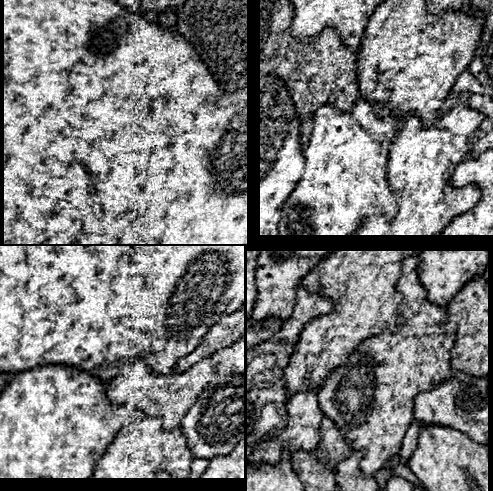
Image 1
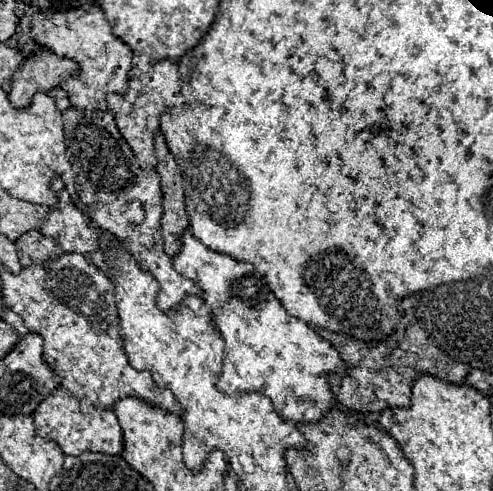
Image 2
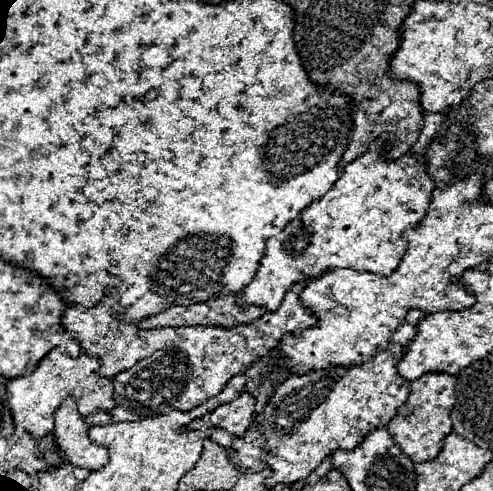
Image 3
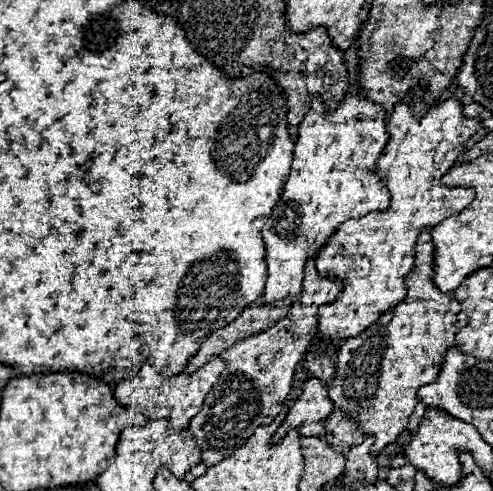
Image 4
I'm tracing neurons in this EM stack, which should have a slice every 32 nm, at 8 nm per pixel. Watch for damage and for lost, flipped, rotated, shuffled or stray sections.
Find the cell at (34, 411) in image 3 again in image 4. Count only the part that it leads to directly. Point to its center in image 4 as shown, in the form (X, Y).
(128, 482)

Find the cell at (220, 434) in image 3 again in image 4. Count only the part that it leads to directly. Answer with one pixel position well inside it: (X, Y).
(308, 413)

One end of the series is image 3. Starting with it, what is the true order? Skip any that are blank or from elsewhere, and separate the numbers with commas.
3, 4, 2, 1

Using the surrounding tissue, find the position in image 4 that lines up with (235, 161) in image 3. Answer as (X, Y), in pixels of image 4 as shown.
(197, 176)

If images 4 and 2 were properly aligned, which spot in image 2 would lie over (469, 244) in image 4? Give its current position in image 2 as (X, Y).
(151, 447)

